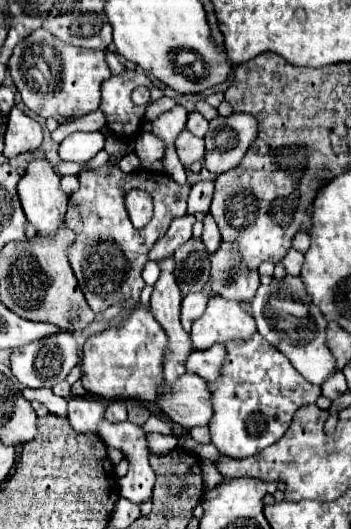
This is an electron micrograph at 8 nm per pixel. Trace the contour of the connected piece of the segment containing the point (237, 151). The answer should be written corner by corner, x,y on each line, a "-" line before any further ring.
232,112
230,116
216,116
214,120
210,120
210,130
204,136
204,166
214,174
222,174
234,168
256,138
258,124
252,114

